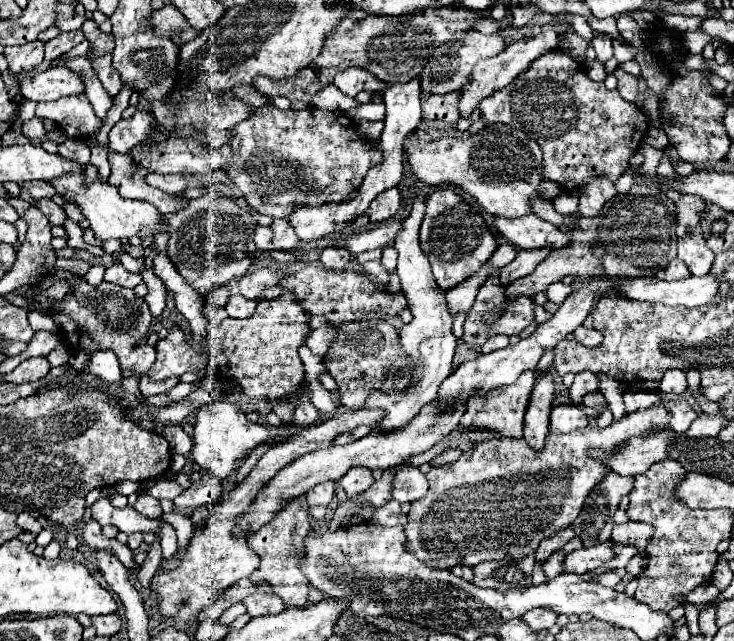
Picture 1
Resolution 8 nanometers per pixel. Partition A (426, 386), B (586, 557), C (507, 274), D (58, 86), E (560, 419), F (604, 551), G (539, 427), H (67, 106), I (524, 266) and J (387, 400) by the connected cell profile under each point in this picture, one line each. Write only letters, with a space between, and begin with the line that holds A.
A J
B F
C I
D
E
G
H

